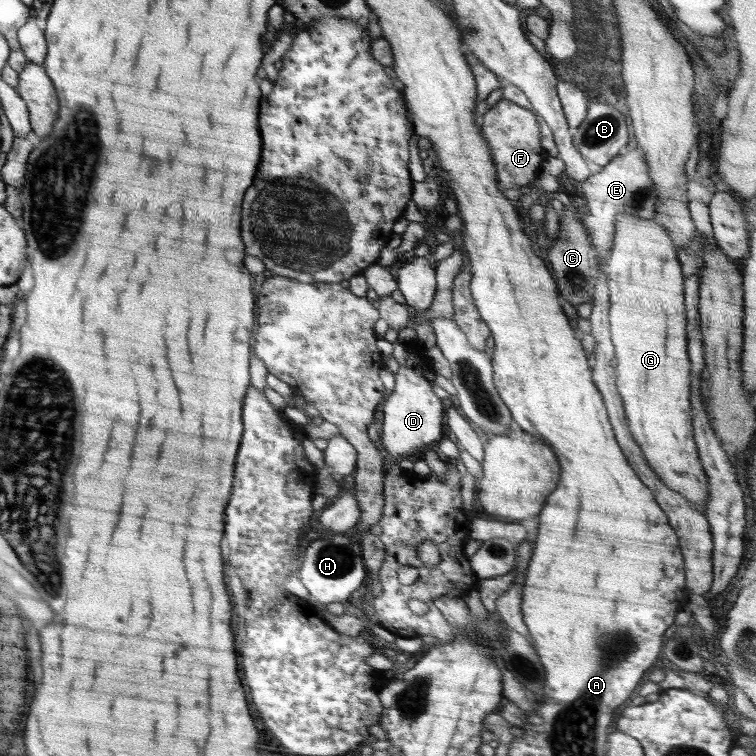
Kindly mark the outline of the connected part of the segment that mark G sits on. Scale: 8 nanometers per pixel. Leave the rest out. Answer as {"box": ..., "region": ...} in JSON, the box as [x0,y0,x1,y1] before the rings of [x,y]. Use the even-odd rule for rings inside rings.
{"box":[605,212,708,510],"region":[[[622,212],[616,216],[616,233],[613,237],[613,248],[610,250],[608,258],[606,258],[605,272],[608,278],[606,284],[608,284],[609,290],[609,324],[611,341],[615,348],[615,357],[617,364],[615,367],[616,374],[616,388],[620,398],[622,398],[622,404],[624,404],[624,412],[626,412],[626,422],[628,422],[628,428],[632,432],[632,438],[634,442],[638,444],[648,466],[656,472],[656,476],[662,480],[662,484],[670,490],[674,490],[676,494],[684,496],[686,500],[690,500],[698,510],[702,509],[702,504],[706,507],[708,502],[708,477],[706,471],[704,471],[704,465],[699,460],[699,452],[696,446],[696,441],[693,435],[693,409],[691,406],[691,368],[690,360],[688,358],[688,338],[686,334],[687,320],[685,316],[684,307],[684,275],[682,274],[682,268],[680,262],[678,262],[677,250],[673,246],[671,239],[666,235],[663,230],[662,224],[659,224],[656,220],[646,218],[640,218],[640,216],[626,215]]]}

